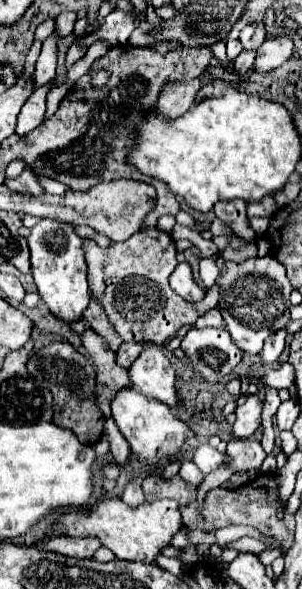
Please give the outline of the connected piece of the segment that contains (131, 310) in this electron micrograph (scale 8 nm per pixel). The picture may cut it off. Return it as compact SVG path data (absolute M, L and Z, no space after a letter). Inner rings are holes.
M152 227L152 229L140 229L136 235L132 235L128 241L124 243L112 243L112 247L108 249L100 249L94 241L86 239L84 241L84 251L86 251L86 263L88 263L88 285L90 291L96 299L100 299L100 303L104 305L104 311L108 315L108 319L112 321L112 325L116 327L116 331L120 333L120 337L124 341L146 341L146 343L156 343L156 345L164 345L164 341L168 337L174 337L176 331L182 325L194 325L196 317L200 317L200 313L206 313L208 309L218 305L220 293L216 289L216 285L206 293L206 297L198 303L188 303L184 301L180 295L176 295L170 285L168 285L168 277L176 267L176 247L174 241L168 233Z

